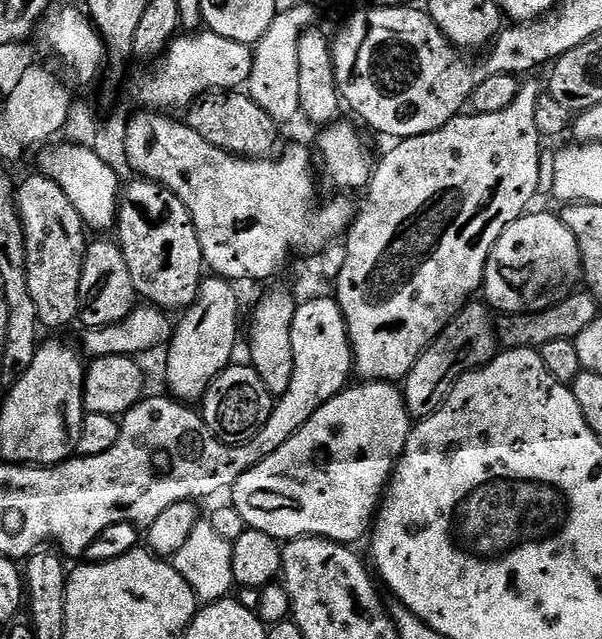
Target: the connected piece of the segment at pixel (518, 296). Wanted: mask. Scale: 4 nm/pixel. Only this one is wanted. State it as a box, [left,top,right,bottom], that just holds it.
[482,213,580,314]

